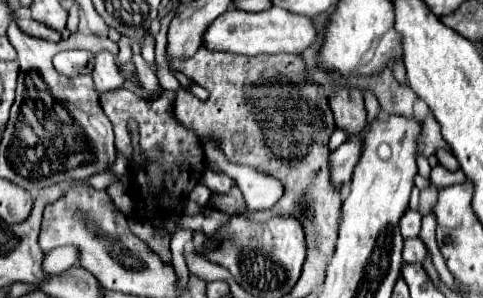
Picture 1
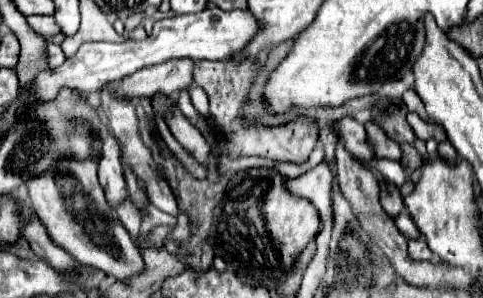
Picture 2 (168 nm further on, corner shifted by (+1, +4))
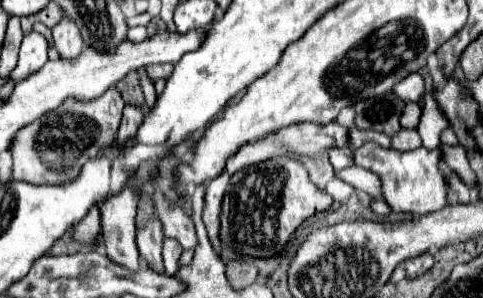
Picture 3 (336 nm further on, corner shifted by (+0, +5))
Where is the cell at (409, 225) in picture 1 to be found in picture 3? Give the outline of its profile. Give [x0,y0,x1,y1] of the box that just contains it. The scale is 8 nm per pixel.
[336,165,380,197]

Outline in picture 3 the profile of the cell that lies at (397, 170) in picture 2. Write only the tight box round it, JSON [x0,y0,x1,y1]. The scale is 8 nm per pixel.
[328,147,354,169]

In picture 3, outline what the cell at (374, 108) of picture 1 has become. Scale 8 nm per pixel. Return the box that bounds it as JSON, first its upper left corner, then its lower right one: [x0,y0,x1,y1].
[354,143,446,217]

